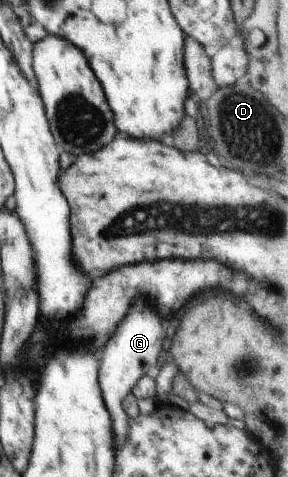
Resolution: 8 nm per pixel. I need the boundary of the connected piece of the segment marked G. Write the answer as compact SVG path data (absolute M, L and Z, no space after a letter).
M139 301L131 307L131 315L123 319L123 323L117 327L113 339L105 345L101 355L101 367L99 367L98 380L102 396L111 414L114 431L115 448L119 447L125 440L128 432L128 415L123 409L123 400L132 393L132 389L139 379L151 371L151 367L158 365L163 351L161 345L165 339L163 321L157 317L153 307L149 307L145 301Z

